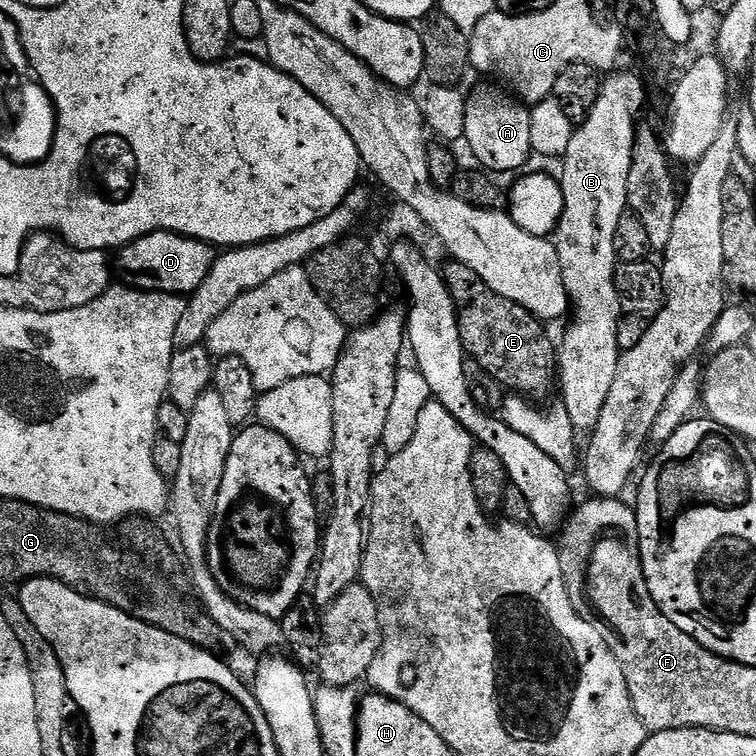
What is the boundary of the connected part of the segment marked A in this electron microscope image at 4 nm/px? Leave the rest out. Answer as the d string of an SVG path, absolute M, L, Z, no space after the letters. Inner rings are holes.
M484 82L481 88L476 88L471 93L467 93L464 102L464 140L470 151L476 155L476 160L481 169L489 173L496 172L516 172L519 173L528 156L533 155L532 143L530 142L530 118L531 111L513 93L497 86L492 82Z

